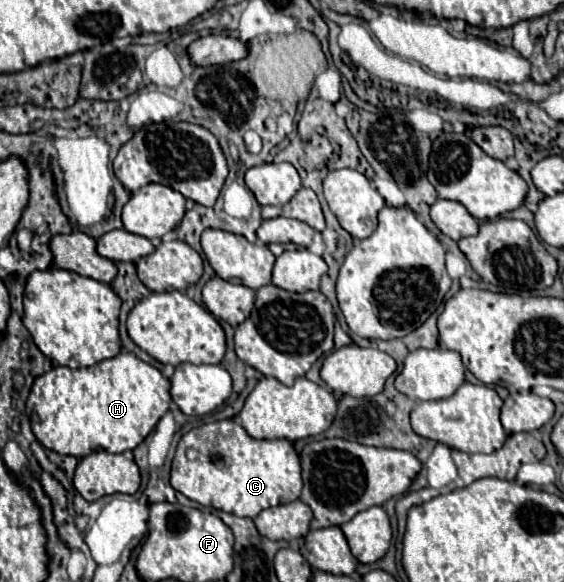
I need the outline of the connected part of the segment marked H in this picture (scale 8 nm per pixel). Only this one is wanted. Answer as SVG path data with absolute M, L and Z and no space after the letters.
M119 353L85 369L57 365L37 377L27 399L27 415L43 447L81 459L99 447L109 453L135 449L169 411L169 403L169 381L161 371L131 353Z

